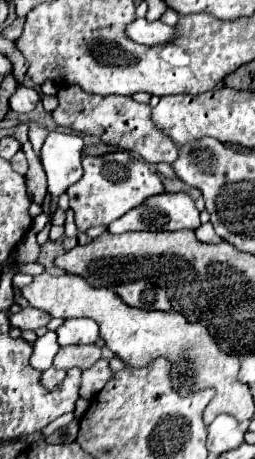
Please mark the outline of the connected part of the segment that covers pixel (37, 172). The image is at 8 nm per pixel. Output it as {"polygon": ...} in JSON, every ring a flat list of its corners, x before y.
{"polygon":[[26,142,22,144,22,150,28,158,28,174,26,174,26,186,28,186,28,194,30,198,36,202,36,204,42,204,44,198,46,198,46,174,44,174,44,168,42,168,42,162,40,158,34,154,32,150,32,144]]}

